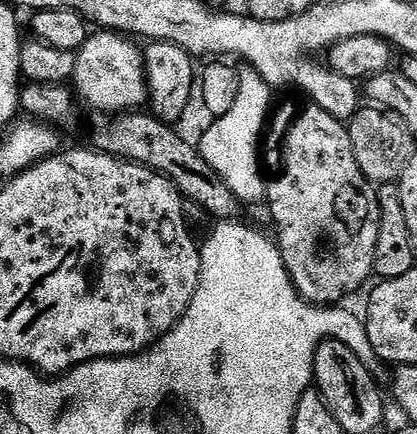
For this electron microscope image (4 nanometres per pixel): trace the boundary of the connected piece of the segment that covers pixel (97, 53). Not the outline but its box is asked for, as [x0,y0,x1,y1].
[71,30,149,114]

